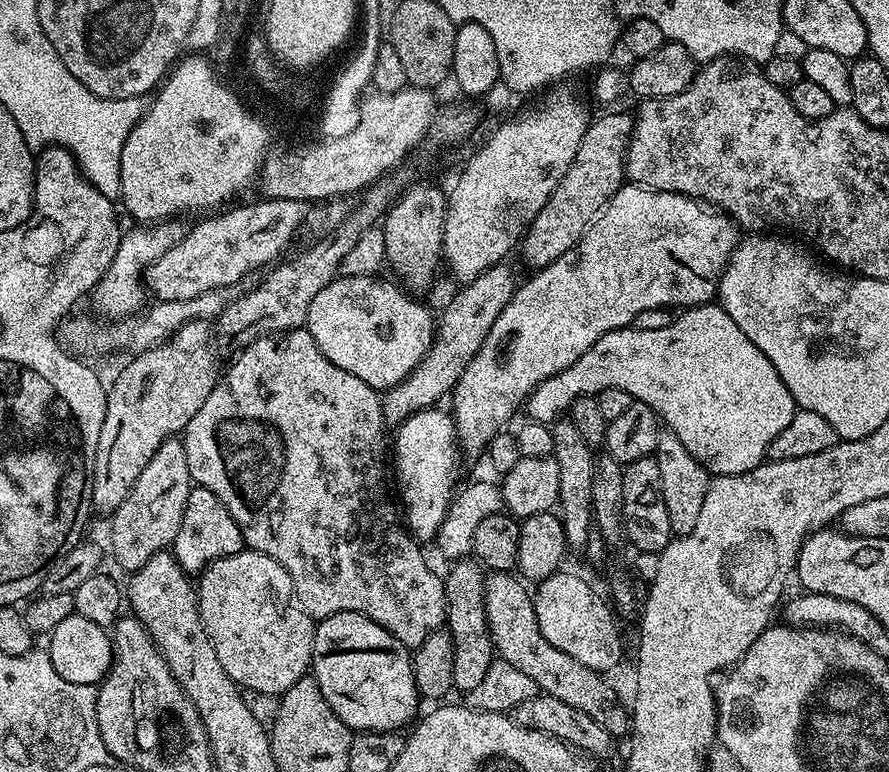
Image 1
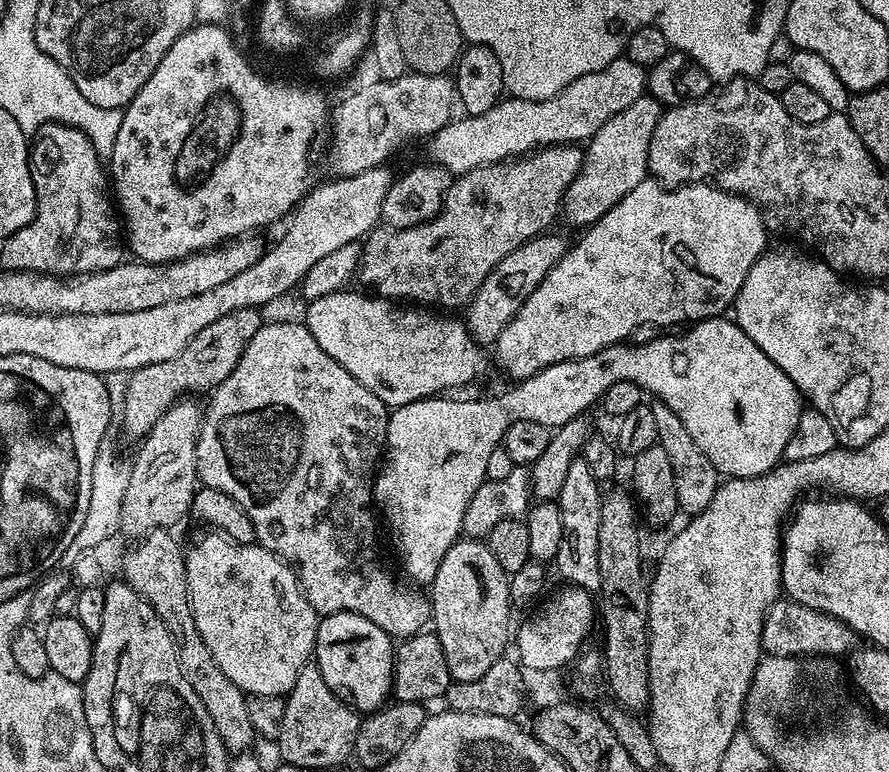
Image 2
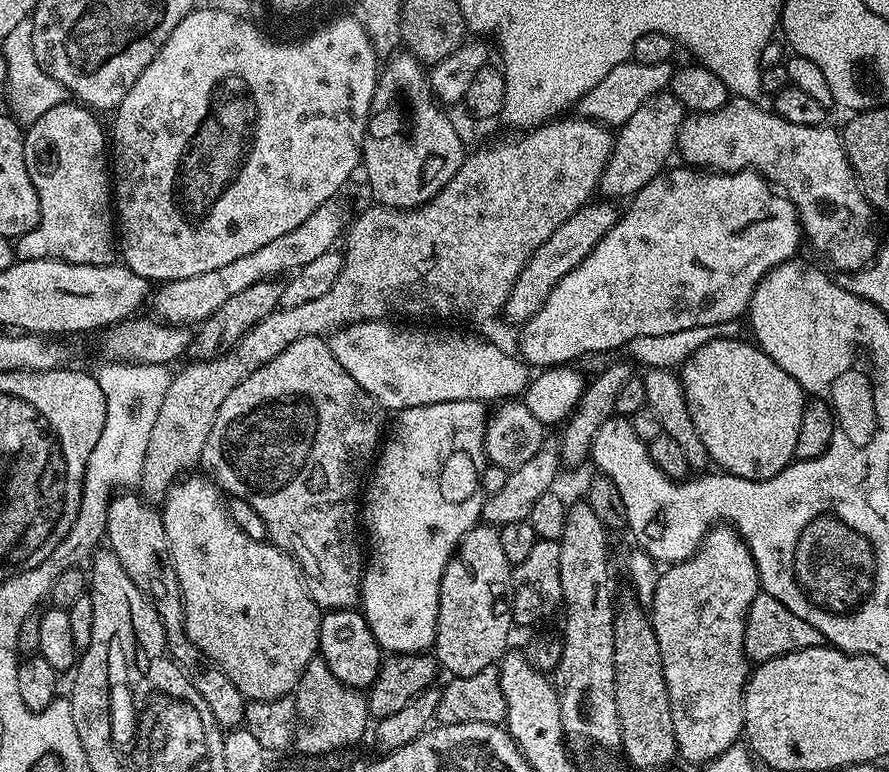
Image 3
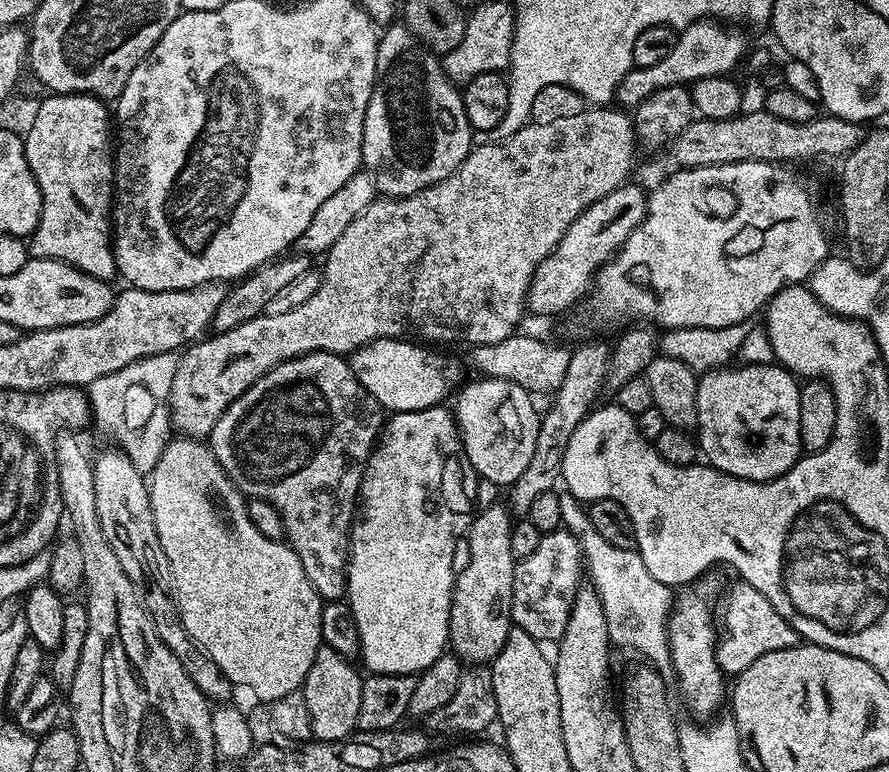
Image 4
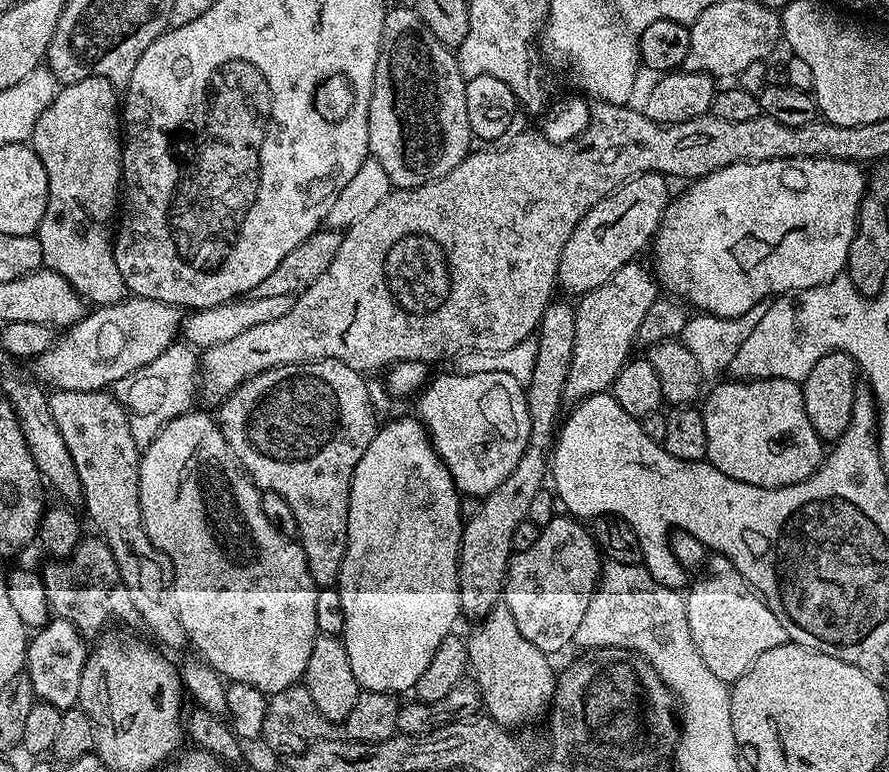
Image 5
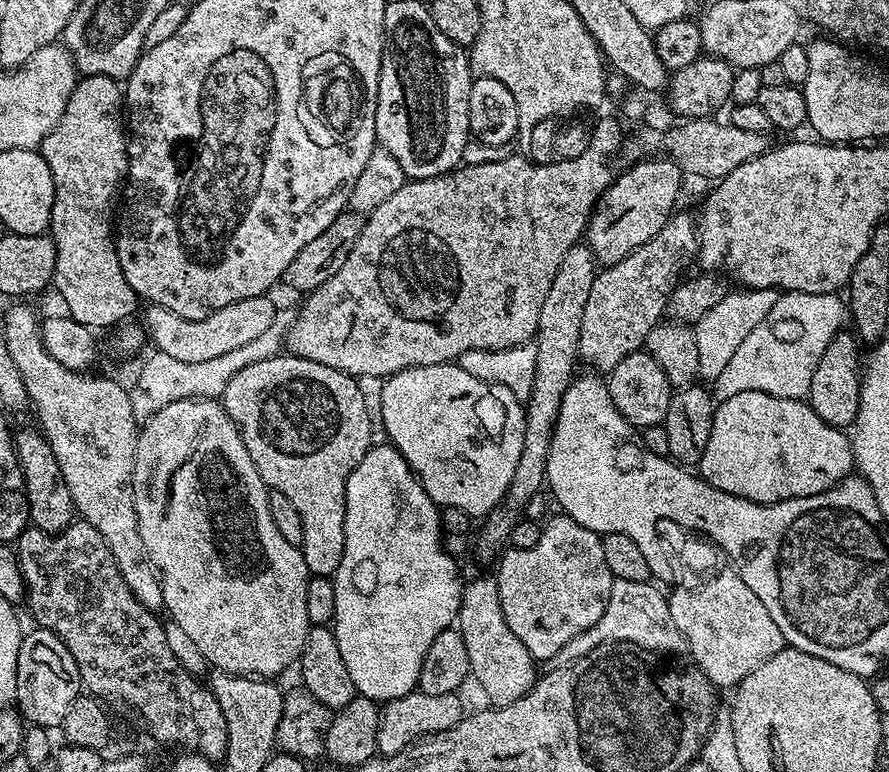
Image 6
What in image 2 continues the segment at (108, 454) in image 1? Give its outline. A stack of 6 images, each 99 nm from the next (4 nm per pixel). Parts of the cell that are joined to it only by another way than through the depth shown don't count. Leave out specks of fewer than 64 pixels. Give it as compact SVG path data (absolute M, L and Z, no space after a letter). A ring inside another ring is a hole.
M259 308L234 310L234 314L226 314L226 318L218 318L218 322L210 322L206 330L198 330L198 334L194 334L194 338L185 346L182 354L174 358L166 358L166 362L154 362L150 366L139 368L137 372L131 373L127 377L128 386L124 391L124 399L118 408L118 424L124 427L125 434L143 438L158 422L158 418L162 418L162 414L166 414L166 410L170 410L170 406L177 400L189 394L196 394L192 392L206 391L207 393L209 390L215 390L232 373L234 366L238 366L240 356L244 353L244 347L250 342L250 338L258 334L262 323L260 315L262 312Z

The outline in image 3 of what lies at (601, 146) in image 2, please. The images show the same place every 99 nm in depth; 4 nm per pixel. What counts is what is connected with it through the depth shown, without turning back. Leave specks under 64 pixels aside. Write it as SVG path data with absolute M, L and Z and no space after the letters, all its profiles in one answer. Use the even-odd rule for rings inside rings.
M668 90L659 92L638 110L634 110L634 118L619 125L618 135L612 142L612 153L606 162L604 172L600 175L599 191L605 192L608 195L605 197L608 198L616 198L612 196L631 198L638 190L642 190L642 186L646 186L646 182L659 176L669 163L668 155L673 155L676 135L680 133L680 127L685 119L686 109L682 106L682 102L674 99Z

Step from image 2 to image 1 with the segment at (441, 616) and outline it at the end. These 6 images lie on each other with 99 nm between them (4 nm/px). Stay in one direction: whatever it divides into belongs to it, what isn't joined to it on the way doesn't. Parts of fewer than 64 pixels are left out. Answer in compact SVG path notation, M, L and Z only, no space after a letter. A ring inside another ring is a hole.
M457 561L448 576L444 578L444 592L447 595L446 627L454 638L454 682L453 687L466 694L482 682L483 675L494 659L492 636L489 634L488 619L485 616L483 569L473 561Z

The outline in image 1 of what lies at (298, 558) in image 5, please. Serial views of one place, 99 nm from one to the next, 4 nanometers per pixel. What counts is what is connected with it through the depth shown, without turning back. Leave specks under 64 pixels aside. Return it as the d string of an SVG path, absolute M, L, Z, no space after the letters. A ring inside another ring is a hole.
M242 550L221 560L215 560L204 569L198 580L200 617L206 634L222 662L222 670L241 689L262 690L262 694L283 696L312 667L312 639L316 633L314 621L301 606L292 585L290 574L274 558L261 552Z

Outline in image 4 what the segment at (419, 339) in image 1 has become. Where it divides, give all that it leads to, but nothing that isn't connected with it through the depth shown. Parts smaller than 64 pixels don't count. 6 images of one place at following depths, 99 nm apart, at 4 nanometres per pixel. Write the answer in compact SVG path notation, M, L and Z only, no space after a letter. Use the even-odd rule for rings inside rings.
M408 338L375 340L351 353L350 363L358 382L362 382L381 409L388 411L389 408L392 414L413 412L443 405L448 391L450 396L461 383L459 366L440 352L443 351Z

